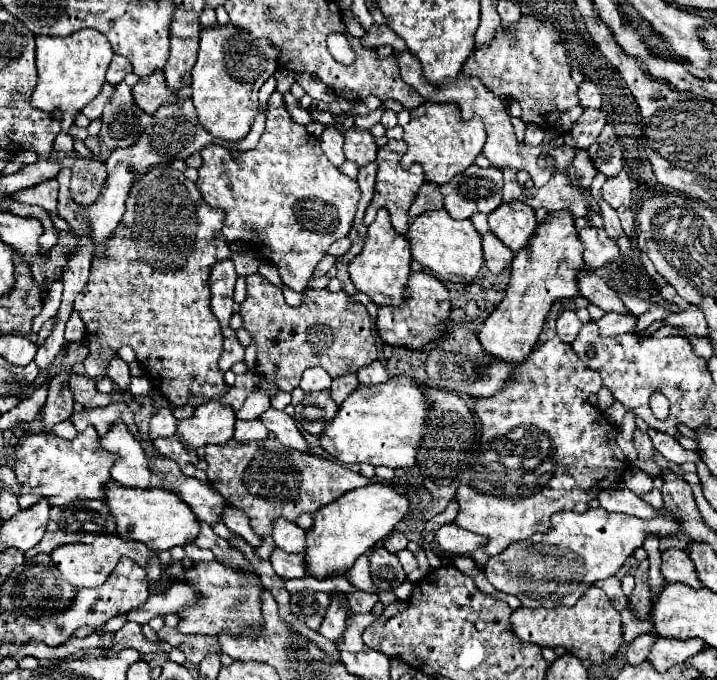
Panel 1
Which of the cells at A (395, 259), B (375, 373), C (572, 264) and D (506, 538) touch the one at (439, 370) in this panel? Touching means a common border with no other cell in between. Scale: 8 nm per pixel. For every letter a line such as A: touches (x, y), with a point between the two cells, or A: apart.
A: apart
B: apart
C: touches (492, 354)
D: touches (495, 393)

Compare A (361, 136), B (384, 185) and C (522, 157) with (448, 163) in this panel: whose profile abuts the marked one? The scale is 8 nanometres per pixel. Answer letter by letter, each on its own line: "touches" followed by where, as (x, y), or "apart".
A: apart
B: touches (413, 163)
C: touches (465, 119)

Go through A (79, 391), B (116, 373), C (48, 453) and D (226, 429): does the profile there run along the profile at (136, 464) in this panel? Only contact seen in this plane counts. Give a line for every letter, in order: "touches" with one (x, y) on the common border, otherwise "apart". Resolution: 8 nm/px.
A: apart
B: apart
C: touches (111, 452)
D: apart

